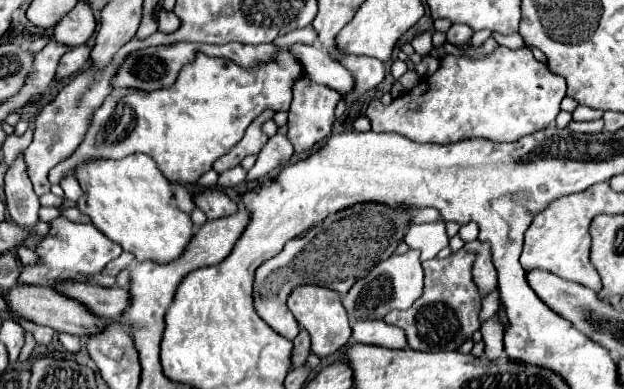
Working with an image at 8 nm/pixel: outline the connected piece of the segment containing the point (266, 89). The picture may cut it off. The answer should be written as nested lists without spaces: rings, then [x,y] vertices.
[[[280,49],[278,55],[274,55],[274,59],[254,67],[240,67],[232,59],[208,57],[204,53],[198,53],[198,57],[192,63],[180,69],[178,81],[172,87],[150,91],[150,93],[138,89],[114,89],[104,99],[104,103],[94,111],[86,137],[78,145],[78,149],[50,171],[50,183],[58,185],[60,179],[64,179],[66,175],[74,175],[74,171],[88,161],[124,159],[132,153],[146,153],[154,157],[158,169],[172,183],[196,183],[206,171],[212,169],[218,157],[222,157],[230,147],[234,147],[242,139],[248,125],[262,111],[266,109],[288,111],[292,103],[292,85],[302,75],[304,75],[302,65],[292,57],[288,49]]]

